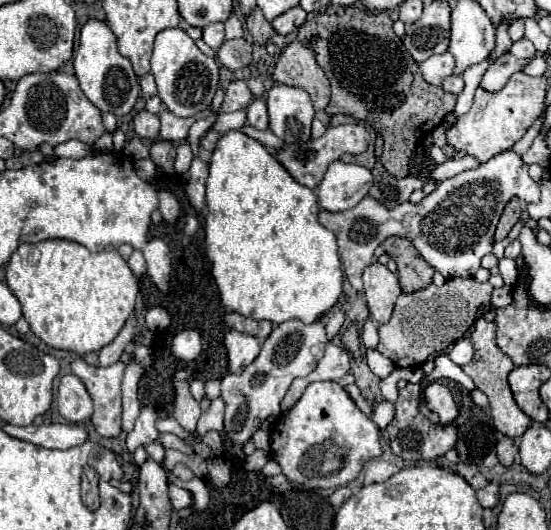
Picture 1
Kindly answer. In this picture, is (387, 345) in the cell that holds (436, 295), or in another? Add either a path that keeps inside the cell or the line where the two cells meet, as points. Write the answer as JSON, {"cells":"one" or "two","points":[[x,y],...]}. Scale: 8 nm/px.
{"cells":"one","points":[[402,339]]}

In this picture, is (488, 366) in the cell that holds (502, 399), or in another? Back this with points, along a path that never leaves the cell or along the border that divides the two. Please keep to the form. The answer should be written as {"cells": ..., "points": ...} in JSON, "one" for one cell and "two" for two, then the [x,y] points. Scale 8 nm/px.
{"cells":"one","points":[[493,383]]}

